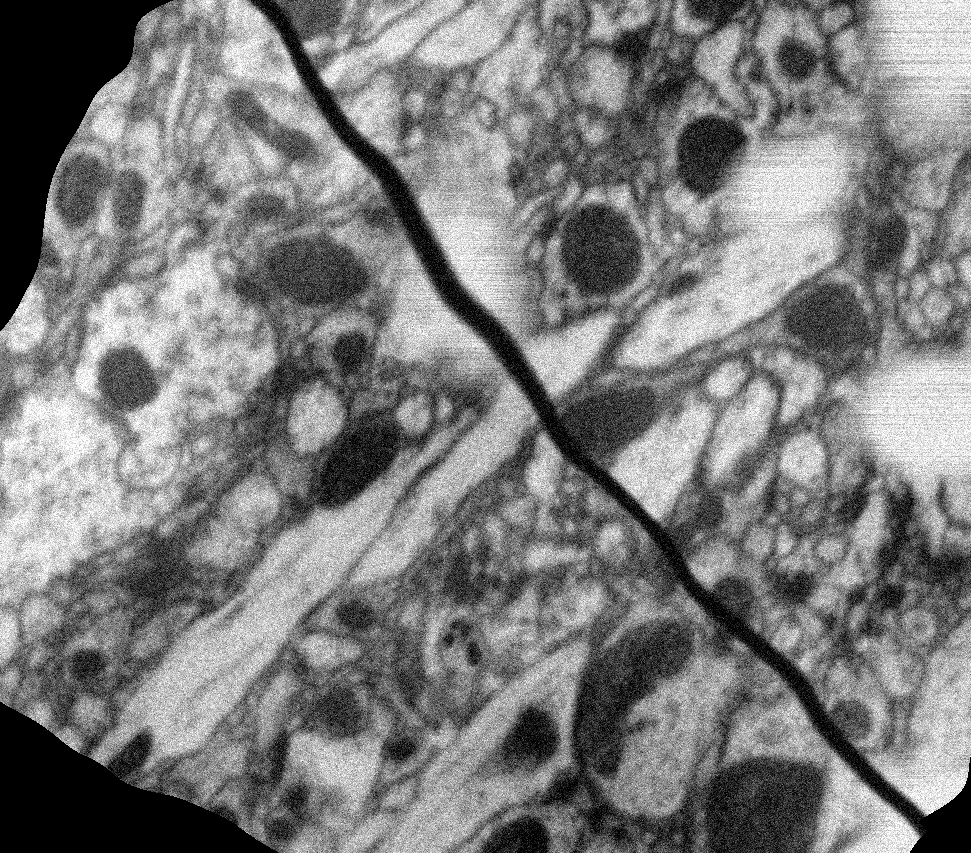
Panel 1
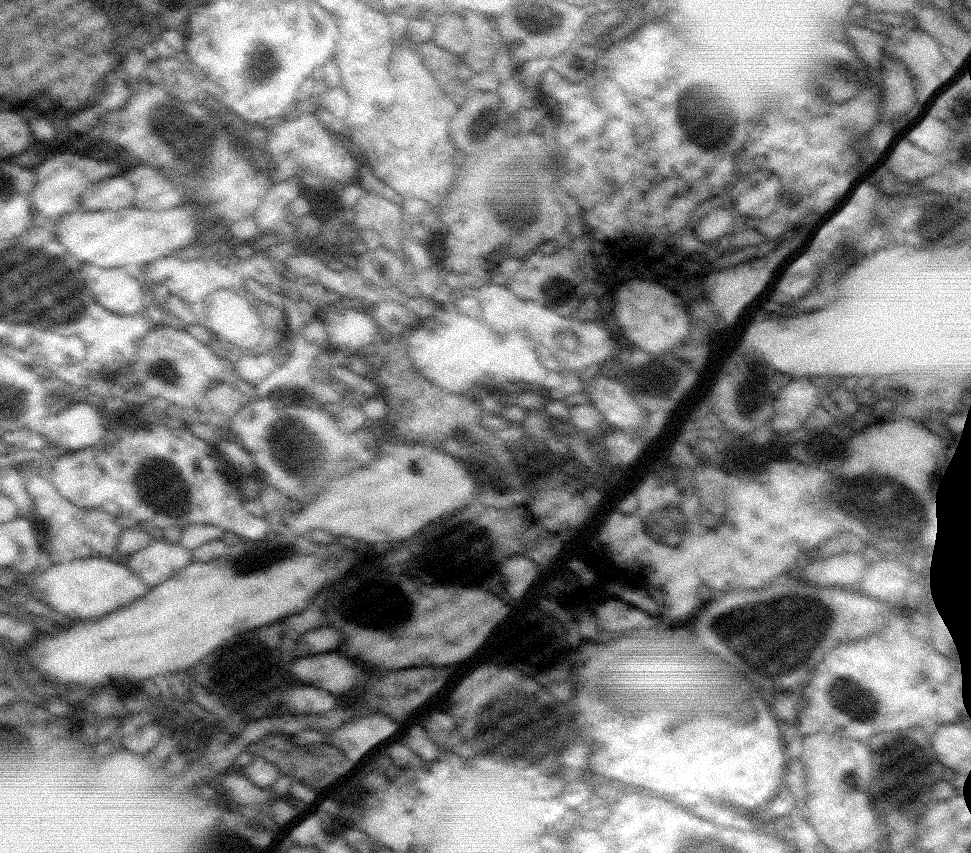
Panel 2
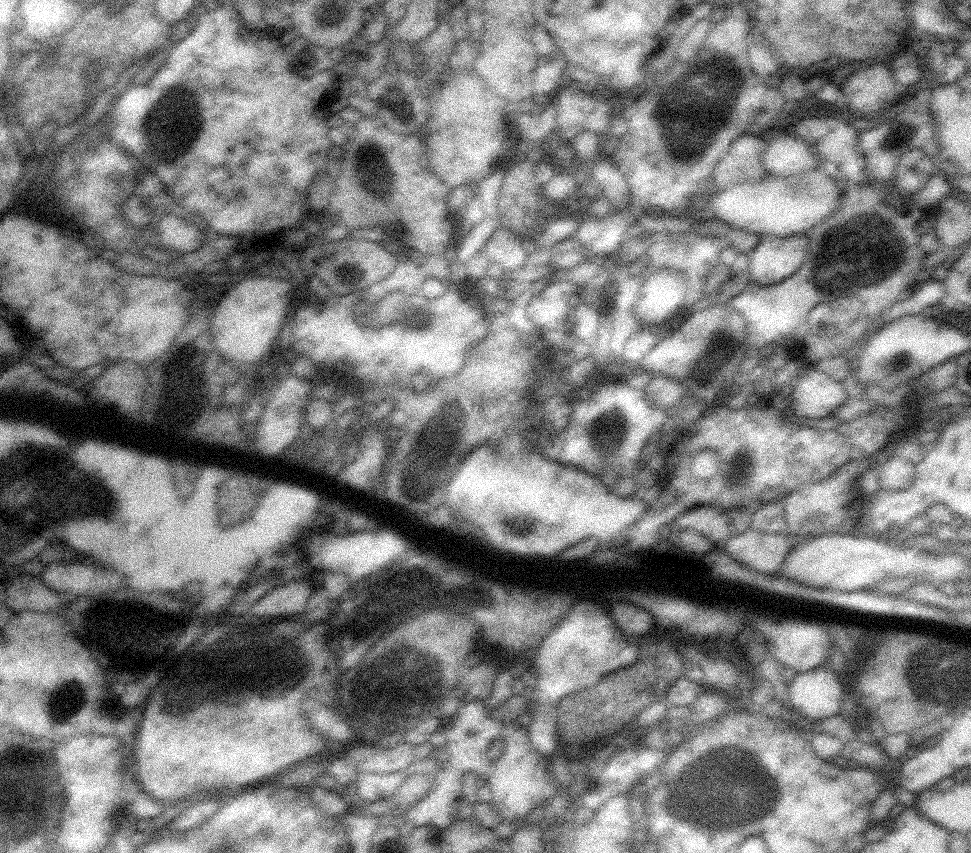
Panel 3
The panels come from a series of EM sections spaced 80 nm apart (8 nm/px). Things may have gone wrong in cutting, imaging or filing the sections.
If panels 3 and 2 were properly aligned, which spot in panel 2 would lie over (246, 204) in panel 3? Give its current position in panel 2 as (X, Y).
(649, 205)

